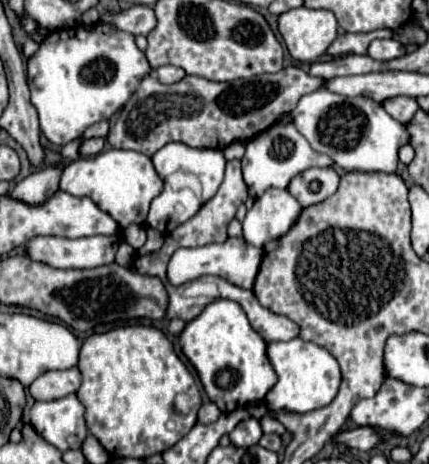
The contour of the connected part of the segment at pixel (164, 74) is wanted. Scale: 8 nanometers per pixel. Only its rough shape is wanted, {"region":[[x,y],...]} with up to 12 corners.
{"region":[[177,66],[157,68],[157,78],[163,84],[175,84],[185,78],[185,70]]}

